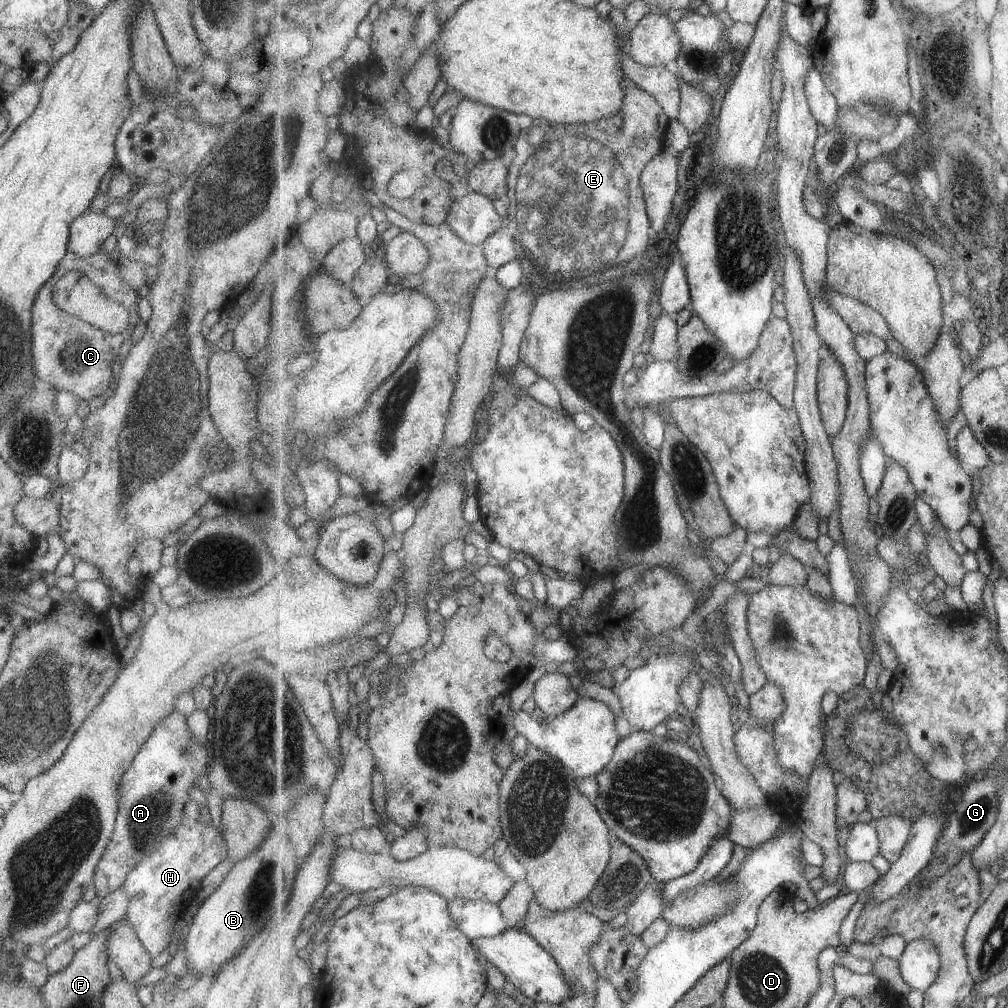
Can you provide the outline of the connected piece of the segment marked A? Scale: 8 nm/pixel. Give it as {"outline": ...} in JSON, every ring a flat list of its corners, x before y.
{"outline":[[174,710,160,720,121,777,114,831,93,875,96,899,121,887,128,872,182,824,183,806,191,800,189,790,195,786,196,778,206,774,211,761,203,742,187,728,185,718,184,714]]}

